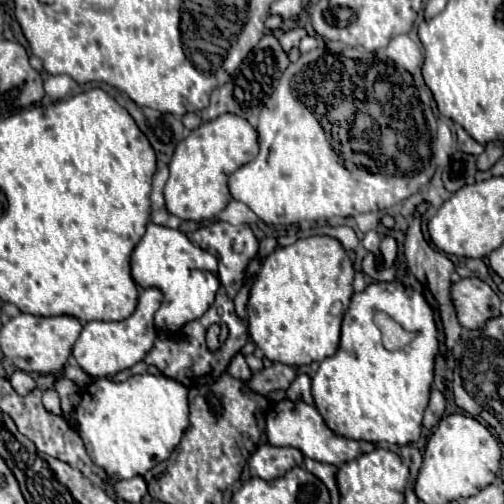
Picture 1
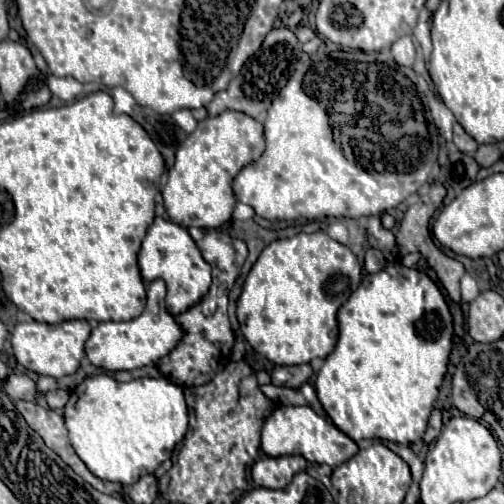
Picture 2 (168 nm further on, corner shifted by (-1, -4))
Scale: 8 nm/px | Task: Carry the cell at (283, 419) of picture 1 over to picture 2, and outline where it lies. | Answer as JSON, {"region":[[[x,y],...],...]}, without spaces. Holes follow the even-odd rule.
{"region":[[[279,405],[267,417],[261,429],[261,449],[271,457],[285,457],[285,455],[303,455],[309,463],[325,463],[325,465],[341,465],[349,461],[357,451],[357,443],[341,433],[331,421],[319,417],[308,406]]]}

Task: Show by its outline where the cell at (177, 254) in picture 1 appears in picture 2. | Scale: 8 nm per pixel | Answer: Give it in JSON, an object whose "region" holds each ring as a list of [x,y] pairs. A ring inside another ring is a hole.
{"region":[[[157,217],[153,225],[147,229],[147,235],[139,251],[139,271],[145,283],[151,283],[155,279],[163,279],[167,283],[167,311],[171,315],[189,311],[207,295],[211,287],[211,267],[201,257],[187,229],[163,217]]]}

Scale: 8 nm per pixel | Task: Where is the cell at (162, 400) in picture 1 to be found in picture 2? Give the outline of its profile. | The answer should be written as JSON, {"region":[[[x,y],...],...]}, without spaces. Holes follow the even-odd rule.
{"region":[[[99,373],[87,377],[65,405],[65,425],[71,445],[87,469],[105,481],[133,485],[143,473],[153,473],[167,461],[189,425],[183,389],[165,377],[119,383]]]}

